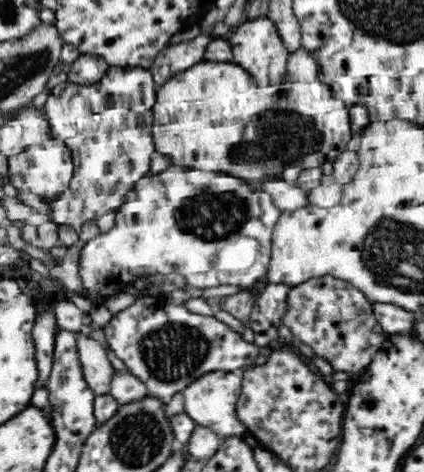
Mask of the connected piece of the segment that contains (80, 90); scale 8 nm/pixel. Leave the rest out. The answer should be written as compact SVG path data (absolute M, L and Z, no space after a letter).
M110 66L107 74L91 85L67 80L52 88L44 106L51 127L51 136L63 141L71 149L75 170L69 190L63 192L59 200L49 204L51 221L58 225L71 226L79 234L85 222L97 220L107 211L121 206L124 202L123 195L133 188L133 184L140 178L150 174L151 160L155 154L151 129L156 89L157 85L149 69L120 66Z

